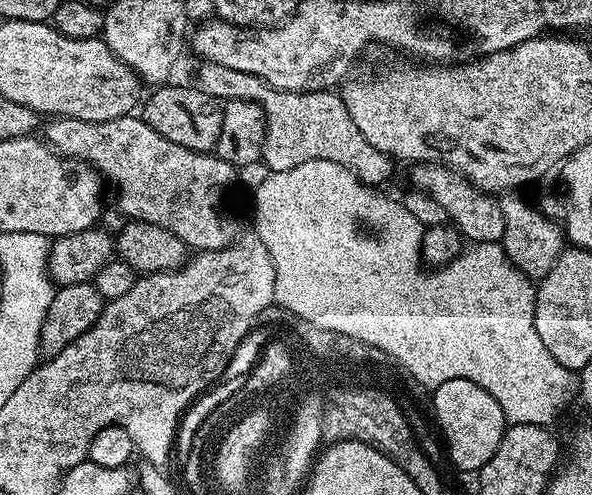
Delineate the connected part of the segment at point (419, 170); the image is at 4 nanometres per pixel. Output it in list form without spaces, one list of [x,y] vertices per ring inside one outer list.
[[[417,163],[411,168],[411,186],[417,191],[427,192],[448,214],[452,226],[469,244],[500,243],[504,238],[504,222],[500,200],[495,194],[479,191],[473,183],[456,171],[440,163]]]

